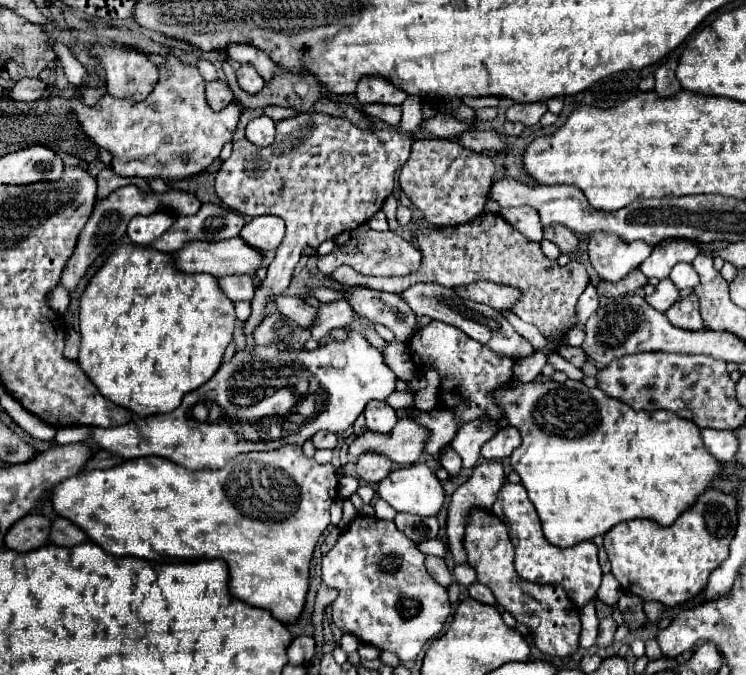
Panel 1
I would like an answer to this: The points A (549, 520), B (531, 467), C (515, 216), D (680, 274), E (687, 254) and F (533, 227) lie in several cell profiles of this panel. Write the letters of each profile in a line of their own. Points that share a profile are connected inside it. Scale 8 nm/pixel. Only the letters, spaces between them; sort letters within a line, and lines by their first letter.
A B
C F
D
E

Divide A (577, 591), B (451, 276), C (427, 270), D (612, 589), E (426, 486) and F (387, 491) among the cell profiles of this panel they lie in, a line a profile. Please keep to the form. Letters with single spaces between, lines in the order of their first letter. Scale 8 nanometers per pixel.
A
B C
D
E F

